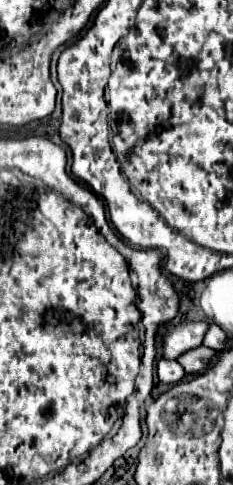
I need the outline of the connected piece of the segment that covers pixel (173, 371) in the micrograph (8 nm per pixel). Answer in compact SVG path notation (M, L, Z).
M160 359L160 361L158 361L156 373L158 373L158 379L160 379L162 383L170 383L170 385L182 381L182 377L186 375L184 369L182 369L176 361L168 361L168 359Z

